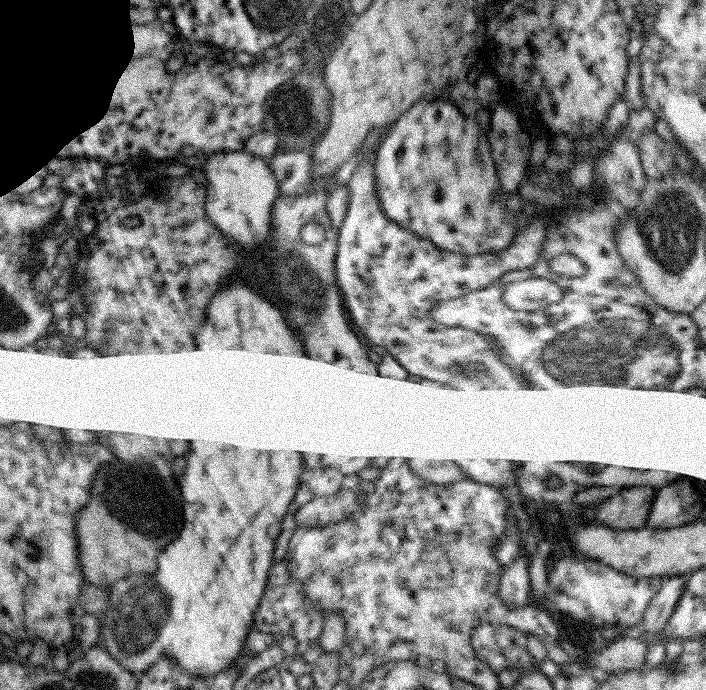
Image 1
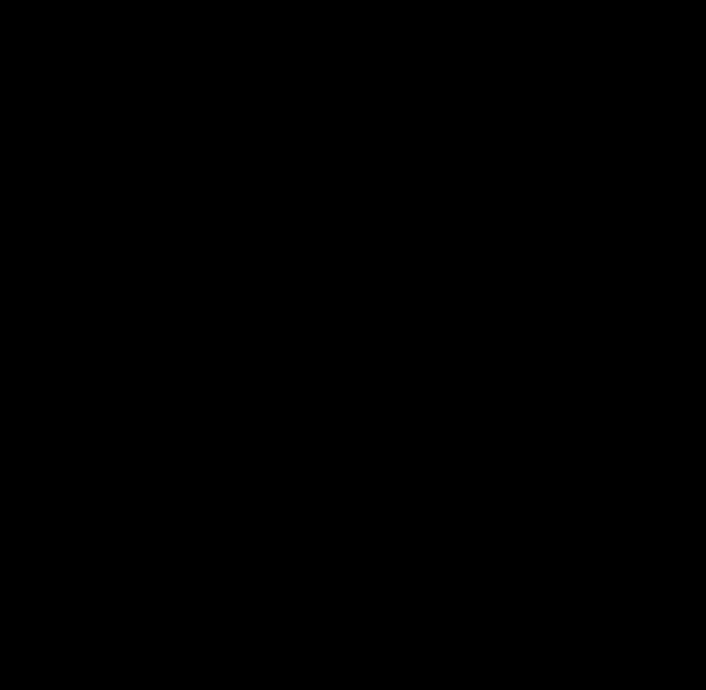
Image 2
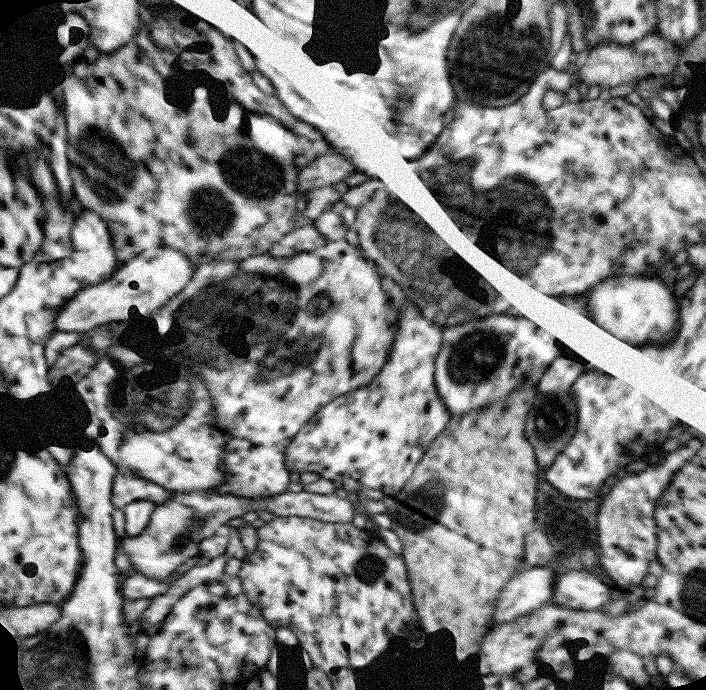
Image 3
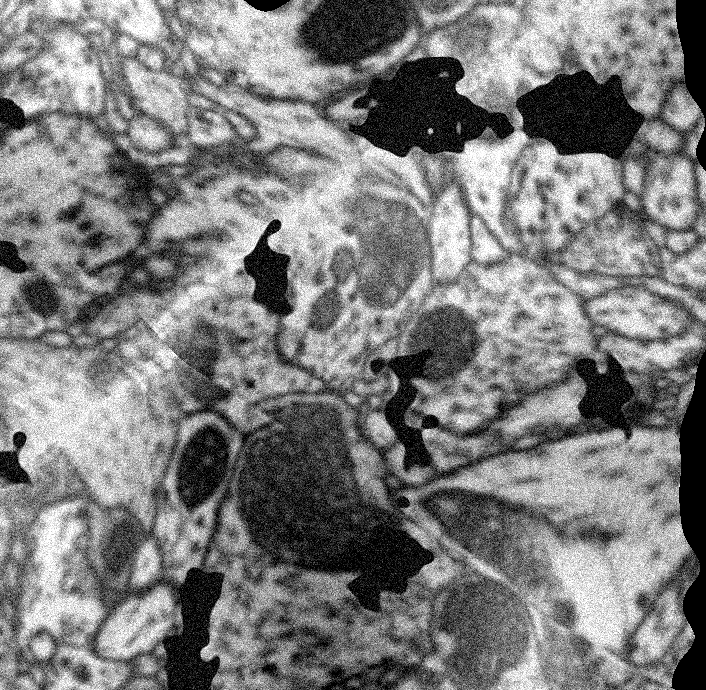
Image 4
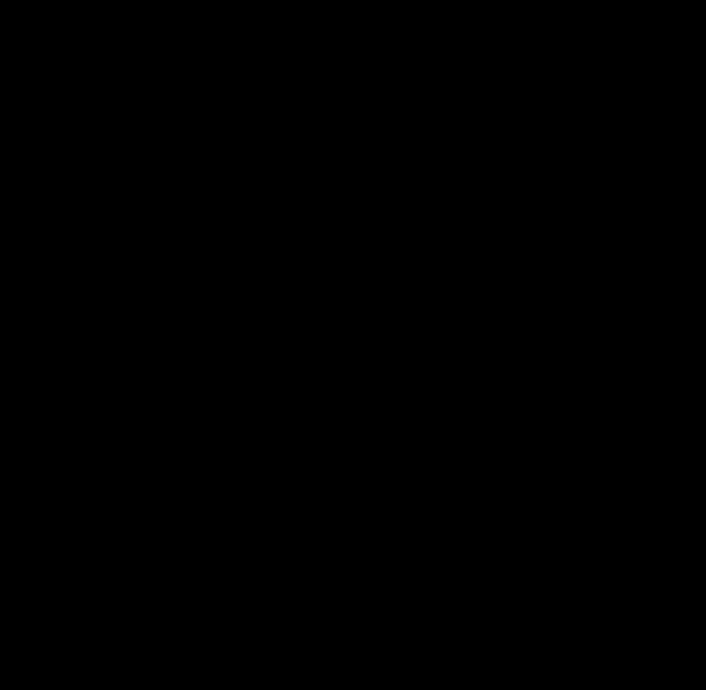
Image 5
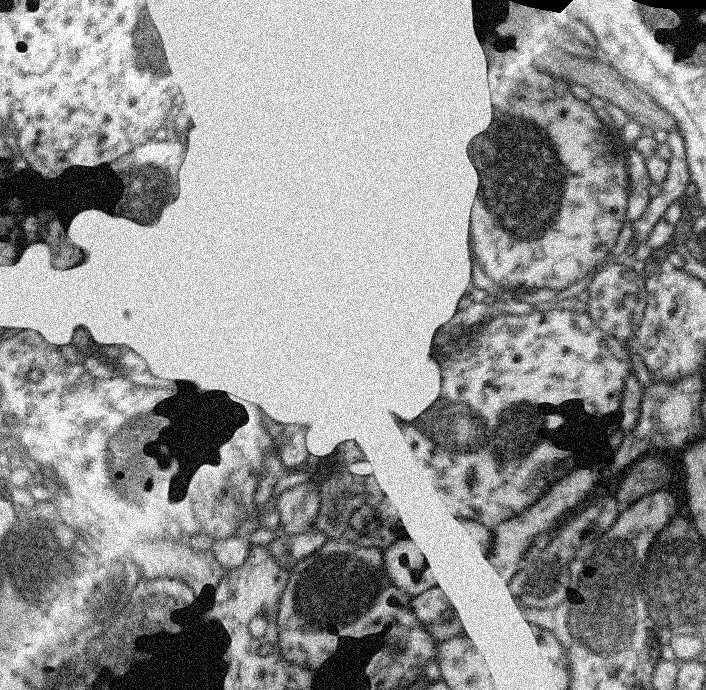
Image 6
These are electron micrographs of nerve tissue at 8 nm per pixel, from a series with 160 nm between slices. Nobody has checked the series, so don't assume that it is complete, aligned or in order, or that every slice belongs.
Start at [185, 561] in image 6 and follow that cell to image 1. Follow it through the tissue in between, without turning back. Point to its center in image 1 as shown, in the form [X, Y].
[323, 511]

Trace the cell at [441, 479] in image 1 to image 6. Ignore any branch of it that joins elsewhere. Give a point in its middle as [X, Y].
[299, 506]

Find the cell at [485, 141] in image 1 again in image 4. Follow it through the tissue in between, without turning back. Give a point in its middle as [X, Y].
[213, 327]

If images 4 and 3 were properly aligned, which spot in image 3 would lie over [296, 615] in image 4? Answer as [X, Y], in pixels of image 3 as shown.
[605, 176]

